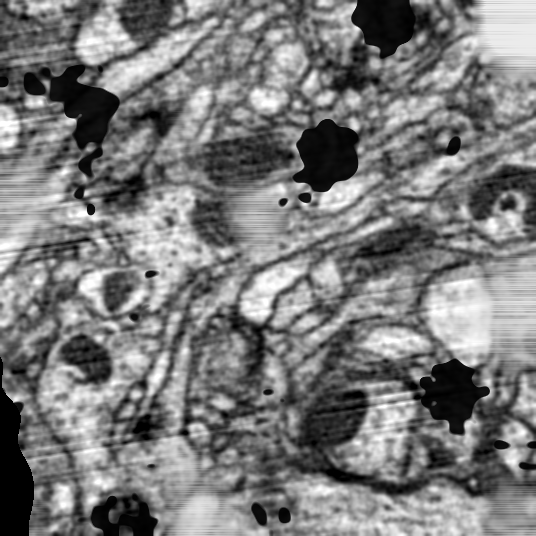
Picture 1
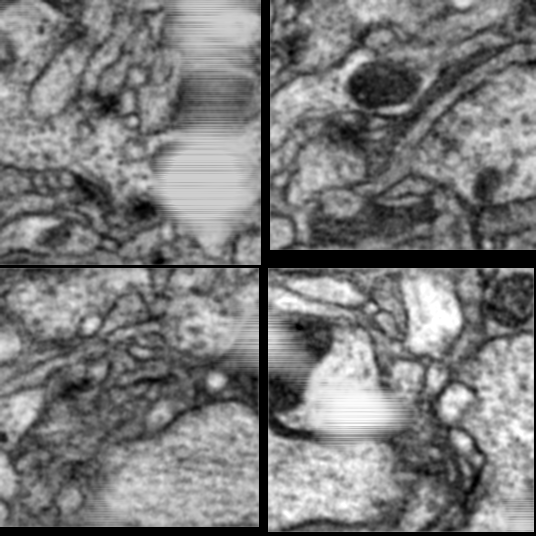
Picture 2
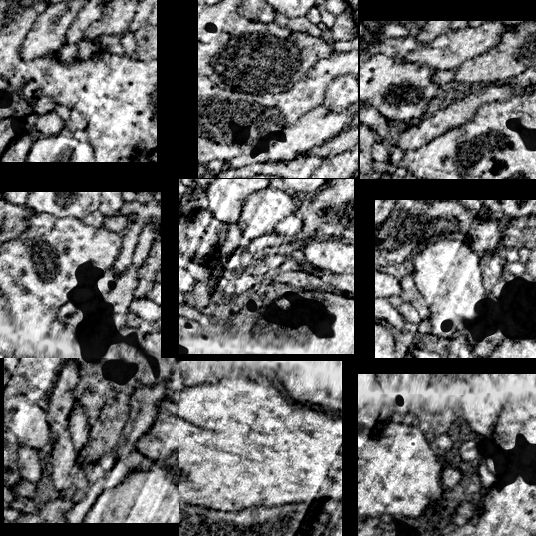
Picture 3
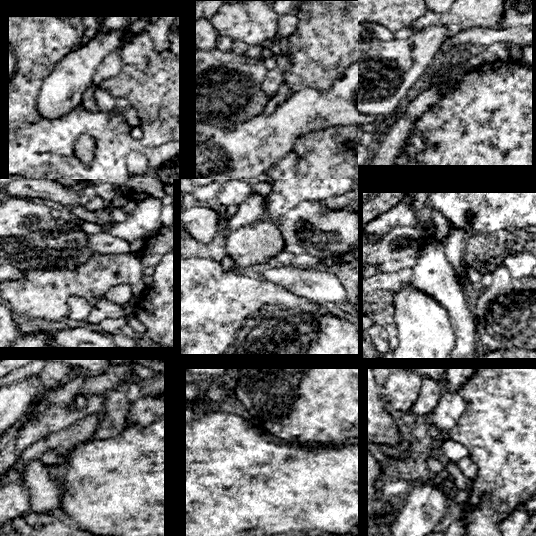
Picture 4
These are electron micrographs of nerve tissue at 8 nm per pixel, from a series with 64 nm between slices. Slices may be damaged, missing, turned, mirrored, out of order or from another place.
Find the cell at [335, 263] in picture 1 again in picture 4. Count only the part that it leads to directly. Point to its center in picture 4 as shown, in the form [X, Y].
[330, 161]

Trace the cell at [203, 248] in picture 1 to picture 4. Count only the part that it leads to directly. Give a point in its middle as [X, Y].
[371, 78]

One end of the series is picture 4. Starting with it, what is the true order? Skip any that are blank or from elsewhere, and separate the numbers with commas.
4, 2, 3, 1

